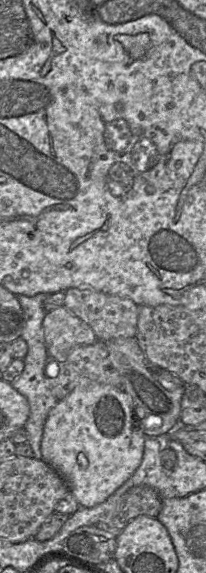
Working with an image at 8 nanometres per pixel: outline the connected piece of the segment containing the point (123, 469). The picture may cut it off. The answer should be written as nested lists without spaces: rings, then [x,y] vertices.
[[[89,384],[76,387],[49,411],[41,439],[42,460],[63,477],[80,507],[92,508],[104,502],[141,464],[146,439],[144,419],[141,422],[134,409],[132,398],[123,389],[108,384]]]

